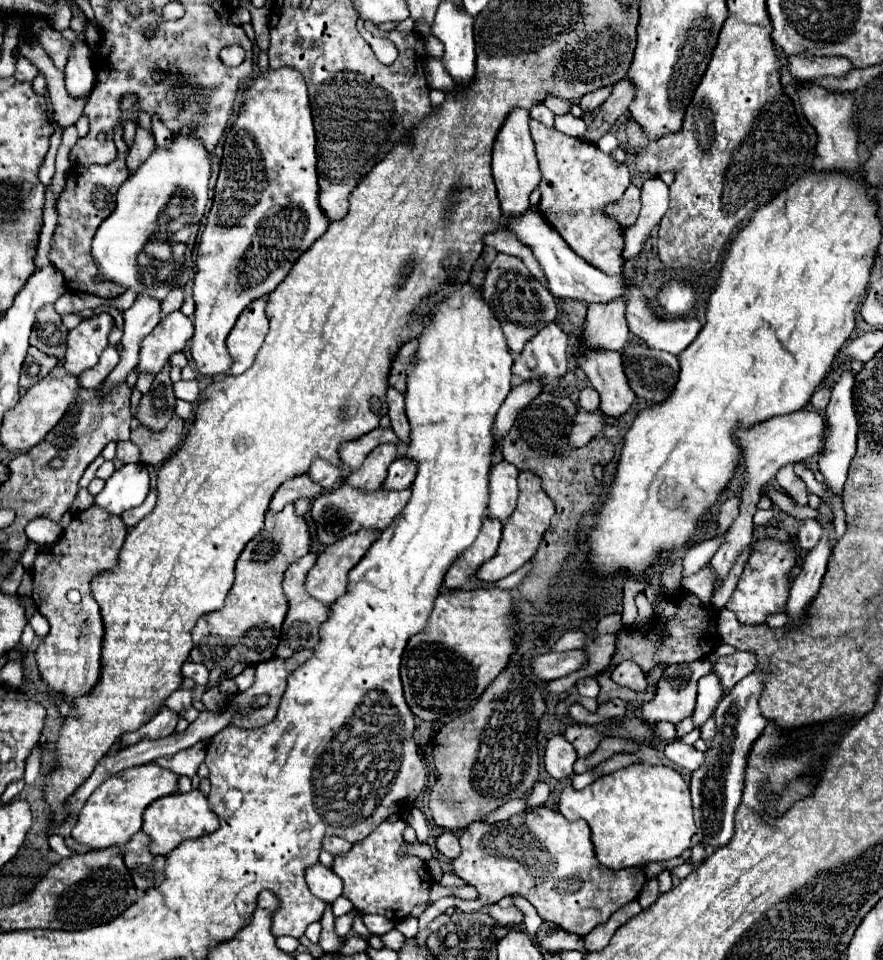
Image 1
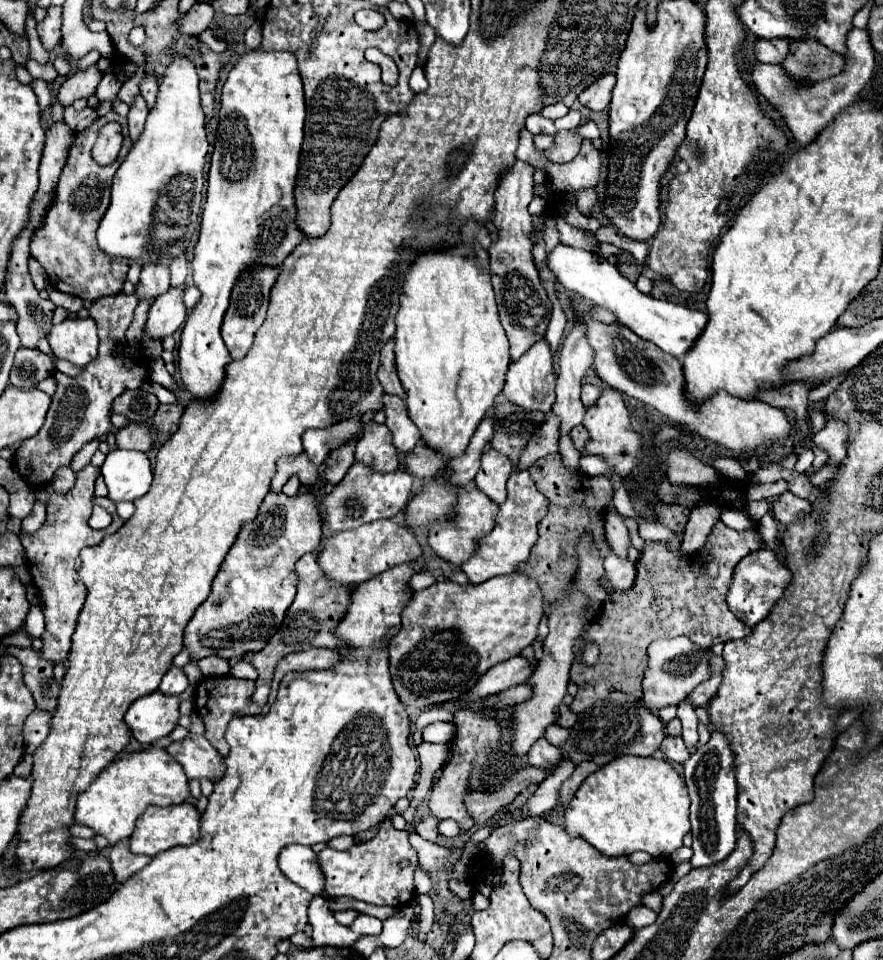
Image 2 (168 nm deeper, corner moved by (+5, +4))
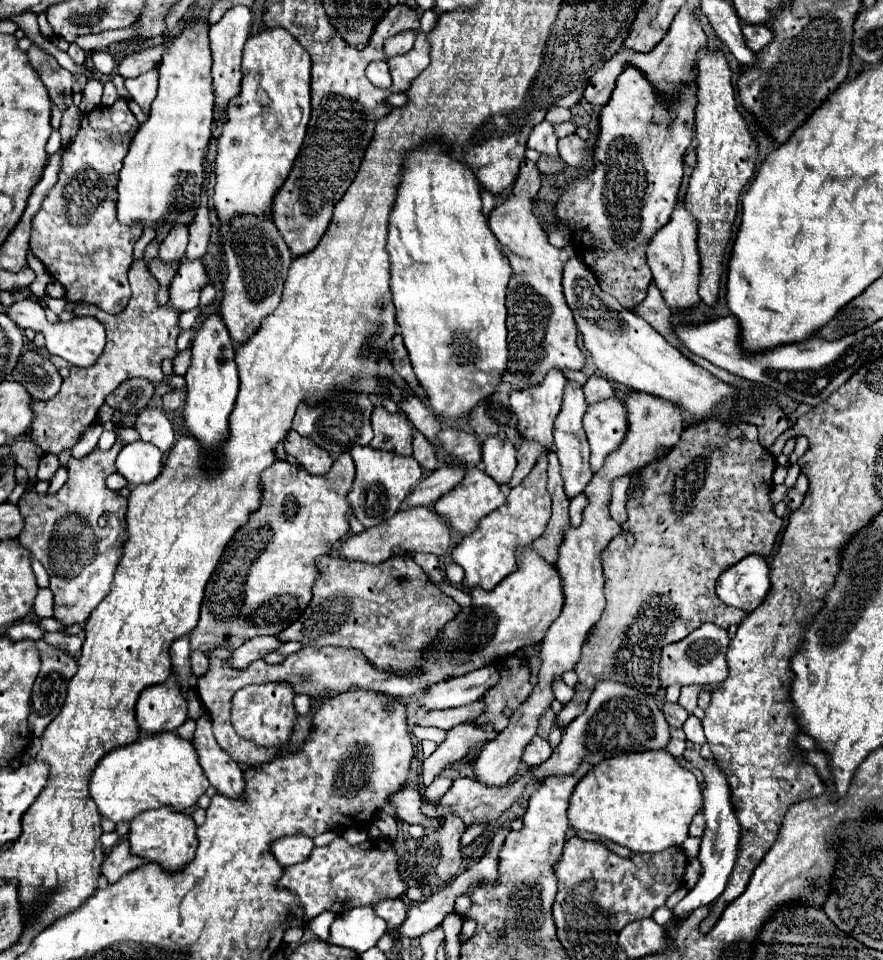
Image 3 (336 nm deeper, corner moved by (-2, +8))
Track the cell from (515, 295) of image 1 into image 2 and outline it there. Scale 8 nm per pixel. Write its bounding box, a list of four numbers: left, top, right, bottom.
[490,160,552,360]

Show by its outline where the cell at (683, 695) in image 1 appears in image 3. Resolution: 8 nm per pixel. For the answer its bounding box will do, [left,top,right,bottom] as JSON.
[659,624,729,688]

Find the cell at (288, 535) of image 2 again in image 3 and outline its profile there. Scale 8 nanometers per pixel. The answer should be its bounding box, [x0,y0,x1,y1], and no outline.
[189,454,355,652]

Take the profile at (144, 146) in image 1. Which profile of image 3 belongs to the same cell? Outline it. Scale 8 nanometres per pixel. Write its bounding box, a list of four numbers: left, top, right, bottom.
[125,70,157,112]

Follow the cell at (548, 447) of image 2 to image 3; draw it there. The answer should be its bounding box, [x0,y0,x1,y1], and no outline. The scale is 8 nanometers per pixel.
[507,440,541,488]

